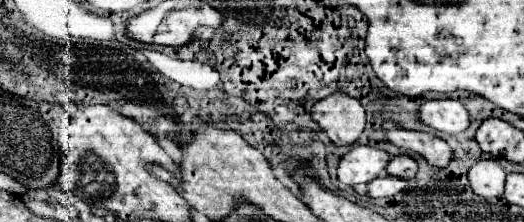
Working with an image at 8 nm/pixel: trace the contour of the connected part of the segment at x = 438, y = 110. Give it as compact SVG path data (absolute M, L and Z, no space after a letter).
M431 99L419 107L419 121L441 133L463 133L469 127L469 113L461 101Z

